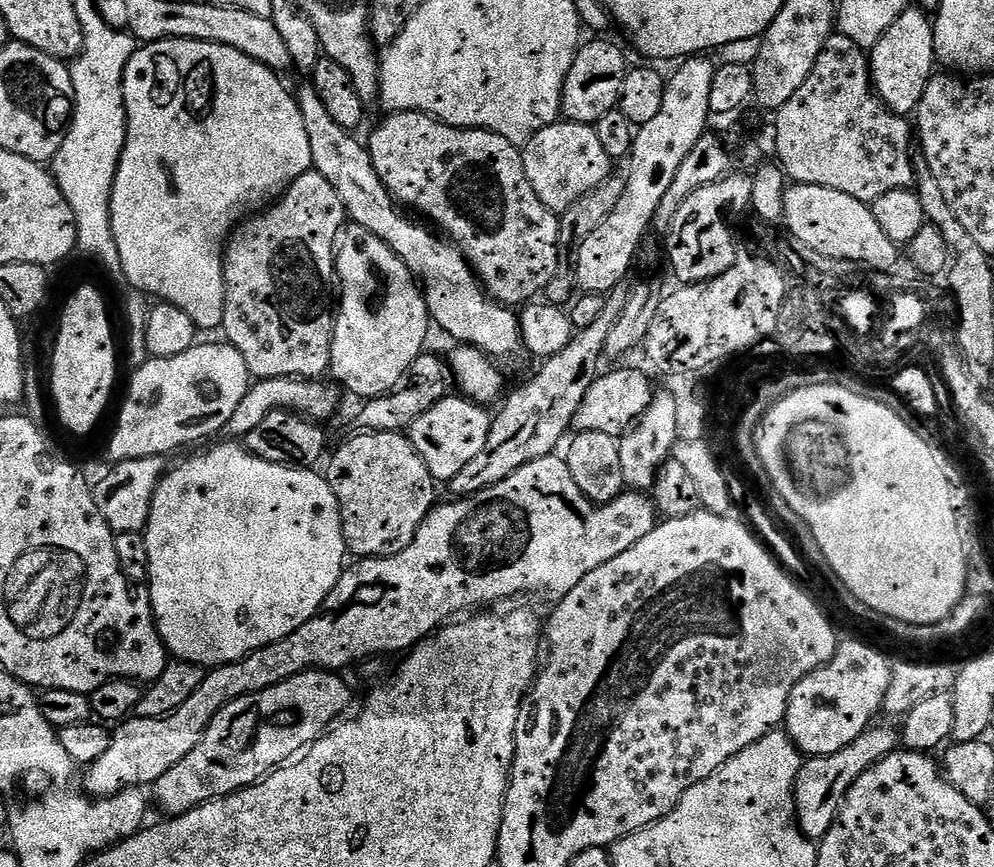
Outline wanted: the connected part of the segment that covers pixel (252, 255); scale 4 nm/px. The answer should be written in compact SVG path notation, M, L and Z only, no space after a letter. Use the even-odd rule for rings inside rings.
M309 170L302 174L284 192L279 200L263 209L259 214L243 221L233 231L224 249L224 322L222 332L225 332L227 343L233 344L246 358L249 377L256 380L273 380L274 378L290 378L295 376L302 380L314 380L323 377L332 366L332 326L334 323L333 305L328 305L328 284L324 280L332 280L336 274L336 249L338 237L346 224L346 213L342 206L342 198L338 198L334 186L322 178L322 174Z

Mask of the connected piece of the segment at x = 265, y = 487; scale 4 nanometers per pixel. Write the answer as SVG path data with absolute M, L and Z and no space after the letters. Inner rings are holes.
M243 443L216 444L205 456L192 456L181 462L177 468L169 467L160 479L158 490L149 507L147 527L143 534L148 551L148 579L146 587L148 597L152 600L152 613L156 616L156 628L164 640L164 646L175 659L188 660L201 666L219 666L232 664L248 656L254 650L278 642L298 626L302 626L311 616L315 616L324 607L324 599L334 590L338 578L346 567L346 549L344 531L340 521L338 498L334 498L334 490L330 490L327 479L320 476L312 468L297 468L286 464L266 462L253 456Z

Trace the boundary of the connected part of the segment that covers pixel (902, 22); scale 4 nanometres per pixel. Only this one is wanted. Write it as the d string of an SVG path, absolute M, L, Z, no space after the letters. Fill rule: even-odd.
M919 6L907 8L902 15L882 34L877 44L870 49L870 67L872 70L872 86L881 102L894 114L908 118L915 113L922 102L922 94L926 94L926 86L932 81L934 69L937 67L936 51L934 50L934 24L929 13Z

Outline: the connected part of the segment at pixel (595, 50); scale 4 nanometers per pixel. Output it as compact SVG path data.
M592 38L589 44L588 41L581 43L576 51L570 74L566 74L566 82L562 86L560 110L565 121L595 126L602 114L610 114L610 110L619 105L622 82L626 82L630 61L618 45L604 39L608 38Z

